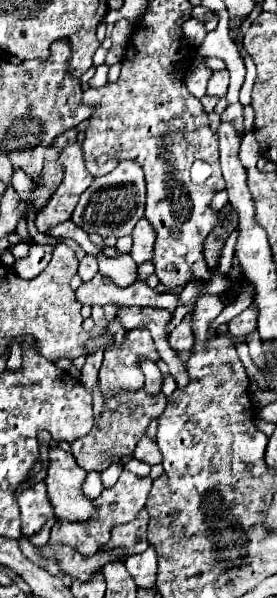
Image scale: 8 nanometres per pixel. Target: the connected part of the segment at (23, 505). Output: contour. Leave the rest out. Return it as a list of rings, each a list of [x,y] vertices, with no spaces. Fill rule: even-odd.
[[[44,482],[32,484],[18,496],[20,506],[20,520],[22,520],[22,534],[36,534],[42,526],[56,518],[52,512],[52,504],[48,500],[48,490]]]

